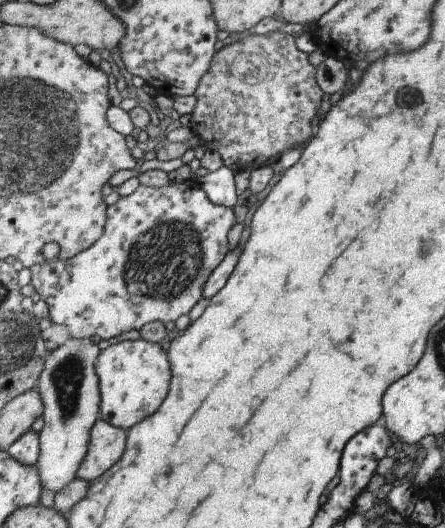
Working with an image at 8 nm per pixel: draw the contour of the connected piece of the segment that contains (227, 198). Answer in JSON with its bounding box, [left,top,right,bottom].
[197,167,238,208]

